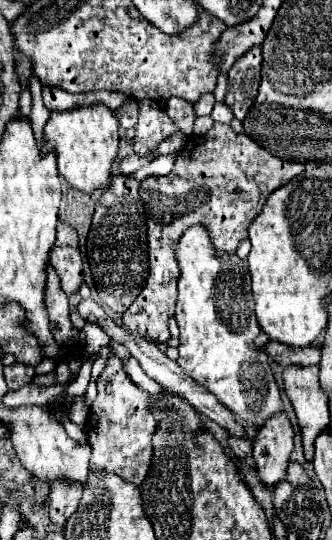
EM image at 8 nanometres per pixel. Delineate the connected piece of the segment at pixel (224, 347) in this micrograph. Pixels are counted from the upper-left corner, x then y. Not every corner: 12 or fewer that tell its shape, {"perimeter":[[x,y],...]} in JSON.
{"perimeter":[[177,248],[179,366],[241,420],[283,410],[247,262]]}

